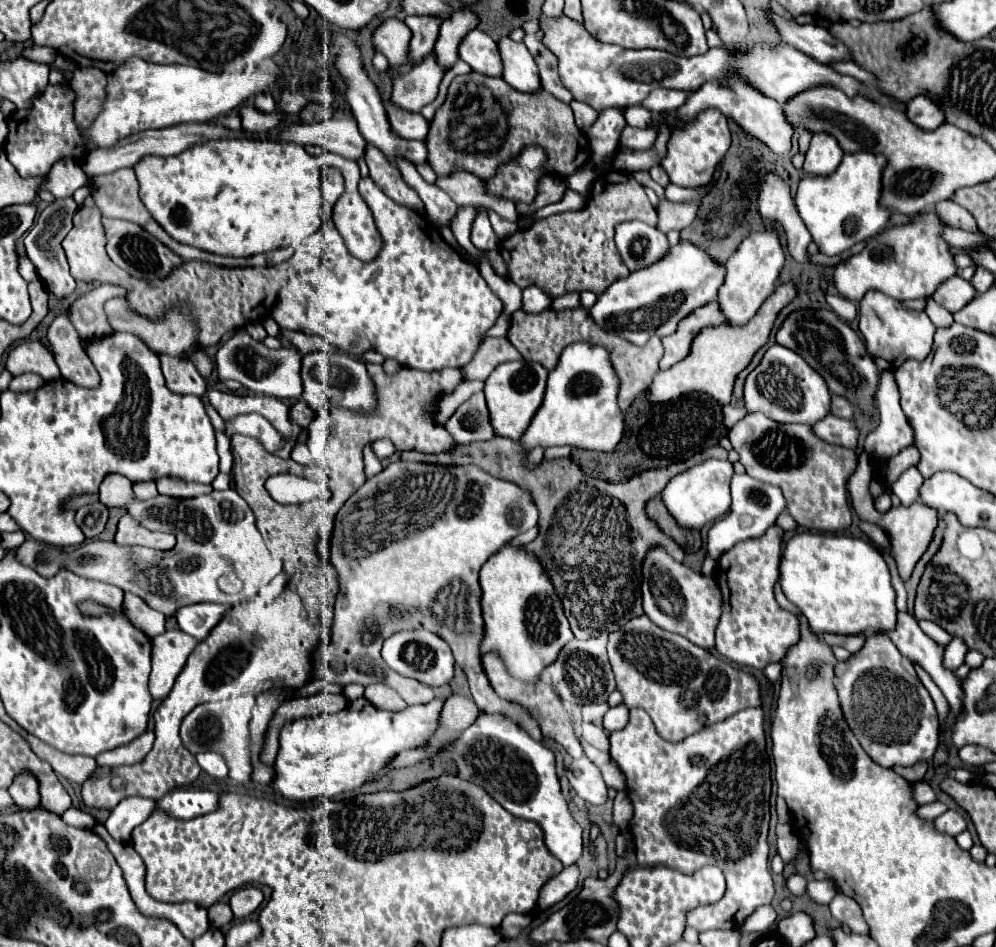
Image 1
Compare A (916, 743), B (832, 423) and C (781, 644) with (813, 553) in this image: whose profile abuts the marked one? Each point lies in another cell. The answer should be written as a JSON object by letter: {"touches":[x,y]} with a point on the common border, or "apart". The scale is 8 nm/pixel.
{"A":{"touches":[876,634]},"B":"apart","C":{"touches":[779,563]}}

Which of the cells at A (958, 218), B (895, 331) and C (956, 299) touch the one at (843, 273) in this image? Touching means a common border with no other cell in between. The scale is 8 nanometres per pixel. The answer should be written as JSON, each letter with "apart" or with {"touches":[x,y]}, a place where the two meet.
{"A":{"touches":[940,217]},"B":{"touches":[882,292]},"C":{"touches":[942,283]}}

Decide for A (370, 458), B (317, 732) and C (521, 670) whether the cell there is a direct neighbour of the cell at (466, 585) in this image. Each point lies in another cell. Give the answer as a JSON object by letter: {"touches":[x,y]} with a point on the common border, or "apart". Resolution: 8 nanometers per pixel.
{"A":{"touches":[376,473]},"B":{"touches":[421,703]},"C":{"touches":[480,595]}}

